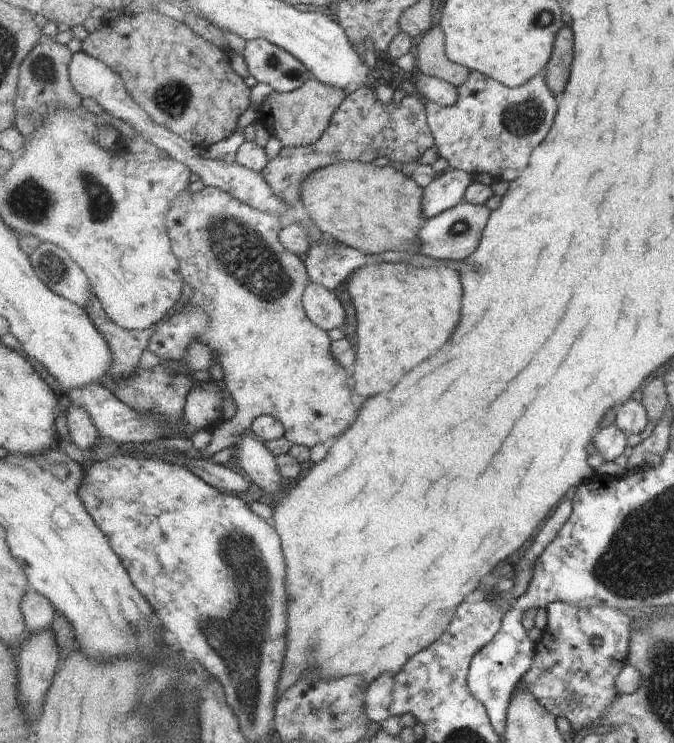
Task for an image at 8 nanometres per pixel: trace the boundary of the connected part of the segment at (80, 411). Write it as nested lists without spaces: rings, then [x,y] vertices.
[[[72,401],[65,414],[69,437],[87,454],[89,450],[95,448],[95,444],[99,440],[100,432],[97,430],[97,426],[93,424],[89,414],[85,412],[85,408],[73,404]]]

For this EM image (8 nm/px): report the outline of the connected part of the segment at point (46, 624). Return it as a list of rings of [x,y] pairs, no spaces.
[[[29,590],[23,597],[22,611],[26,617],[28,630],[31,632],[52,628],[55,620],[55,608],[45,596],[37,594],[35,590]]]

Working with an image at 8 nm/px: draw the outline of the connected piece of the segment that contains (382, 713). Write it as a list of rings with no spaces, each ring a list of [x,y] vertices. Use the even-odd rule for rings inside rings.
[[[385,674],[367,687],[367,718],[376,723],[391,717],[389,706],[393,704],[393,686],[395,676]]]

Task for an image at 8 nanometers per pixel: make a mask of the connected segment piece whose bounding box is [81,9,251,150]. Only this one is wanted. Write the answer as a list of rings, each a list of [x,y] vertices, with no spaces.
[[[129,10],[116,20],[103,21],[102,28],[81,42],[81,50],[103,61],[123,77],[127,92],[162,127],[192,142],[200,150],[226,141],[239,128],[239,116],[251,106],[251,87],[233,68],[227,54],[193,32],[185,23],[157,11]]]

